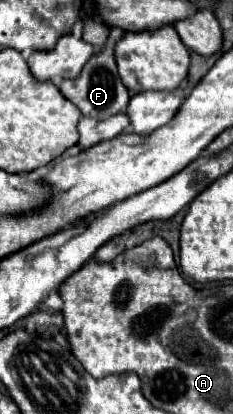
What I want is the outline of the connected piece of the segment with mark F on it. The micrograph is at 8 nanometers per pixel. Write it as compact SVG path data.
M106 45L106 53L96 53L92 55L92 59L84 65L82 73L78 79L74 81L62 81L60 83L60 91L66 99L70 99L84 117L92 117L92 119L110 119L118 113L124 113L130 101L130 93L128 89L122 85L122 79L118 77L118 69L114 63L114 51L108 49Z

